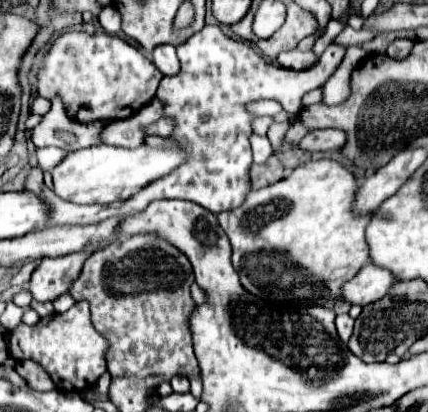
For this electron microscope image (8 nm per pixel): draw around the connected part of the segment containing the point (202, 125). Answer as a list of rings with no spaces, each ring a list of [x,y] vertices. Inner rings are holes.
[[[205,25],[199,33],[191,35],[185,45],[177,47],[177,57],[181,61],[181,73],[175,77],[163,77],[161,89],[157,91],[157,97],[165,101],[165,115],[175,119],[175,131],[169,139],[161,139],[155,135],[149,135],[145,141],[147,145],[157,147],[185,147],[189,151],[189,161],[181,165],[181,169],[175,169],[169,173],[169,177],[163,177],[161,181],[153,181],[147,189],[133,195],[127,201],[113,203],[113,205],[75,205],[69,201],[61,201],[51,189],[45,187],[43,172],[39,167],[31,169],[25,177],[25,187],[39,193],[47,205],[51,207],[51,223],[59,225],[91,225],[99,223],[111,215],[129,213],[133,209],[145,209],[151,201],[159,199],[185,199],[193,201],[215,215],[221,211],[237,209],[245,203],[247,193],[251,191],[251,149],[249,149],[249,133],[251,133],[251,121],[253,115],[245,111],[245,103],[259,101],[259,99],[273,99],[278,101],[284,111],[289,115],[297,115],[301,111],[301,97],[311,91],[325,85],[325,81],[335,73],[339,63],[343,61],[345,47],[331,43],[323,55],[321,61],[307,71],[293,71],[277,67],[269,61],[265,61],[261,55],[257,55],[247,41],[235,41],[227,37],[219,27]]]

